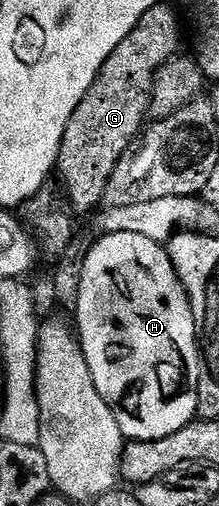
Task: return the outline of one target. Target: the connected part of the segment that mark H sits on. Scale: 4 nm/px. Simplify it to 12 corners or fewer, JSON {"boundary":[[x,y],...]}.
{"boundary":[[162,243],[90,245],[75,333],[126,439],[197,418],[203,359]]}

